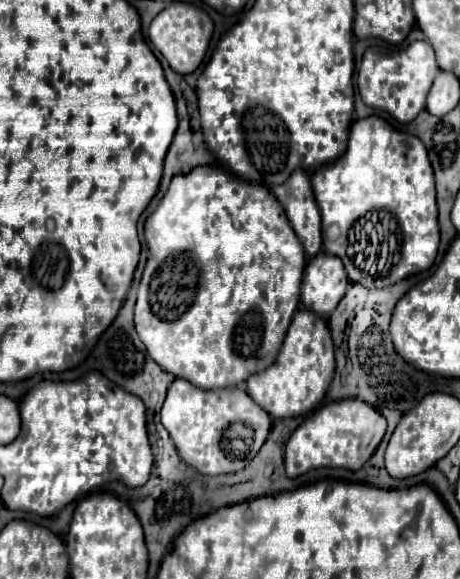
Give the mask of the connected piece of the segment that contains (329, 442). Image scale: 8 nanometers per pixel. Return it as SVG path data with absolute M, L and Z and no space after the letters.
M358 399L328 403L309 414L286 443L286 475L290 479L320 467L342 467L358 471L376 451L386 433L386 419Z

